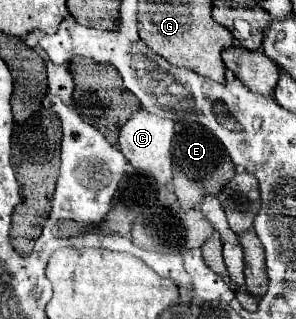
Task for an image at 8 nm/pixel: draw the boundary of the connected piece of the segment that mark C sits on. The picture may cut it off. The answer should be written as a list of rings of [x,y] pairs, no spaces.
[[[138,110],[134,116],[126,120],[120,128],[120,150],[126,160],[148,174],[152,174],[160,184],[168,184],[172,178],[172,138],[174,138],[174,120],[162,118],[158,114]]]

